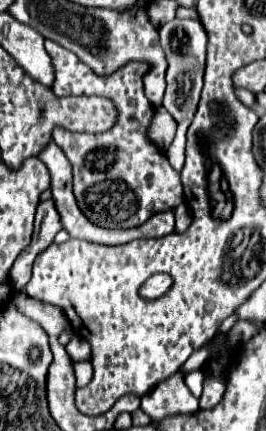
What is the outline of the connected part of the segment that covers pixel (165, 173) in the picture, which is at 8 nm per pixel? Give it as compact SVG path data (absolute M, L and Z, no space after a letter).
M46 39L46 51L54 63L54 95L56 97L98 95L110 99L118 111L116 123L104 133L72 133L62 127L54 129L56 145L66 153L74 169L74 197L90 223L104 229L130 229L142 225L150 215L174 209L182 203L180 175L170 167L168 159L146 139L146 129L154 107L144 95L142 75L146 63L130 61L114 75L96 75L88 65L78 61L74 53Z

